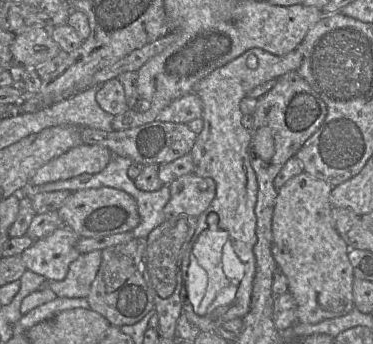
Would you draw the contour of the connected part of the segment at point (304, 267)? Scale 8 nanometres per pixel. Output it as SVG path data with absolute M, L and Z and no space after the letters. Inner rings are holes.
M302 172L290 178L278 189L272 217L272 254L288 279L288 292L297 302L298 322L315 324L326 319L348 314L354 306L354 272L348 253L349 247L333 225L329 197L333 186L326 181Z

